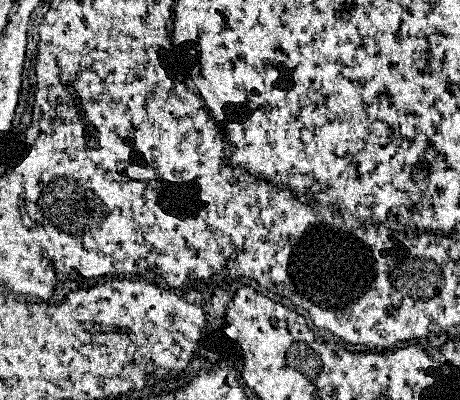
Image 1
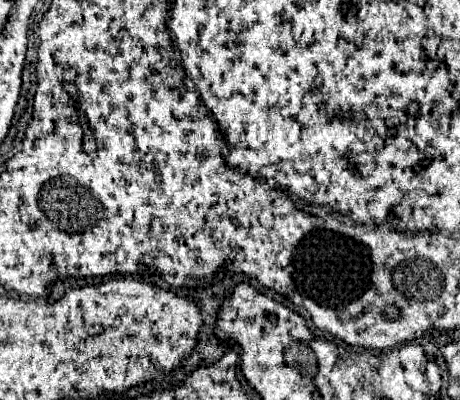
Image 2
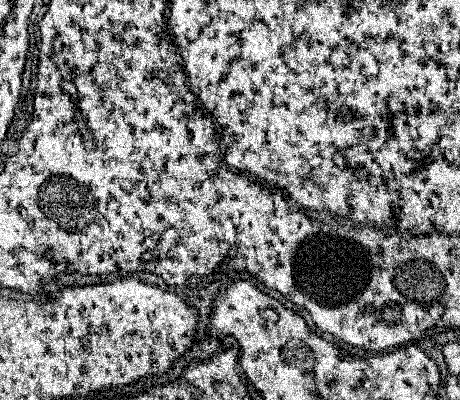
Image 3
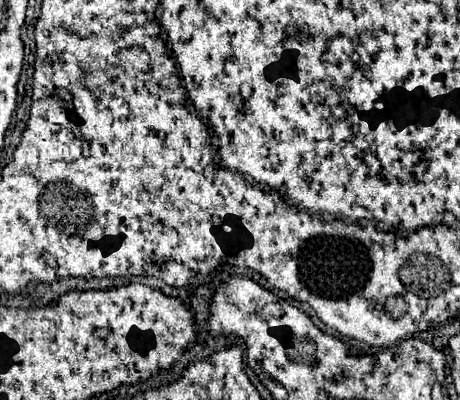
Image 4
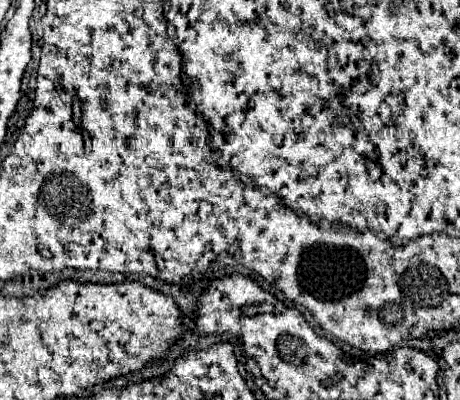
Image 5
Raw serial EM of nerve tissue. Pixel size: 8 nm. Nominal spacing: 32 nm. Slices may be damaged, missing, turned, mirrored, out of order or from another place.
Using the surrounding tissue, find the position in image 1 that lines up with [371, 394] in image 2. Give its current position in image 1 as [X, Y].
[371, 394]

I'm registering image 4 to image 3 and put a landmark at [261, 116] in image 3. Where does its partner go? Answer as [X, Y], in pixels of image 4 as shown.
[258, 115]

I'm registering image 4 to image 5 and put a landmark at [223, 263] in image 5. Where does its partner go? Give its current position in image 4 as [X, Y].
[226, 263]

